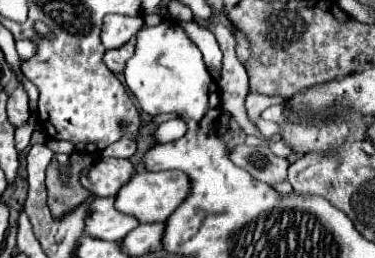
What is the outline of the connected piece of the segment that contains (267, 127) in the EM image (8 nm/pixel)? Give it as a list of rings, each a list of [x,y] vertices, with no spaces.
[[[259,119],[256,121],[255,126],[259,129],[264,137],[271,137],[280,133],[278,125],[272,121]]]

